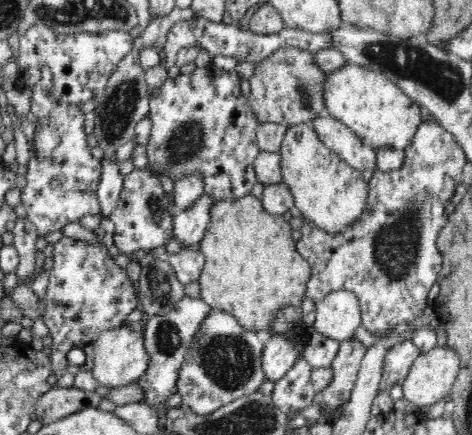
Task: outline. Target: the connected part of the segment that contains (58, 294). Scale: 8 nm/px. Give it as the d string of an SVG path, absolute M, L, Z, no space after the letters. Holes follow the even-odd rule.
M62 237L53 246L54 263L43 298L43 322L52 337L49 357L57 378L56 386L70 388L74 387L76 374L91 371L93 368L93 342L104 331L124 326L128 314L140 307L140 304L126 269L116 263L105 245L90 245L70 237ZM72 348L84 350L86 359L82 365L71 366L68 363L66 354Z

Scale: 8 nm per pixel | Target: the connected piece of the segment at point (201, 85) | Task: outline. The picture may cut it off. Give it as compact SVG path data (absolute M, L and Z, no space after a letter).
M212 64L206 68L196 68L190 74L168 78L164 85L152 90L147 116L152 123L150 140L146 146L147 172L152 172L156 177L166 174L173 181L200 176L204 183L204 192L216 201L239 199L250 193L257 182L254 162L261 152L257 142L257 130L262 122L252 111L240 89L240 77L235 69L226 72Z

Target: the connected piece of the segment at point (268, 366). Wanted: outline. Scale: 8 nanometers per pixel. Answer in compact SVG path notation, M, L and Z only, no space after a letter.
M270 337L263 346L261 363L265 380L276 382L282 378L296 362L298 346L289 337Z

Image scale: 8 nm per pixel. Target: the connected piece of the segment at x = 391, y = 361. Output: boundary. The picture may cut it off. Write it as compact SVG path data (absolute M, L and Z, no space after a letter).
M404 340L394 345L385 356L380 390L389 390L394 384L402 385L411 366L421 354L421 350L411 341Z

